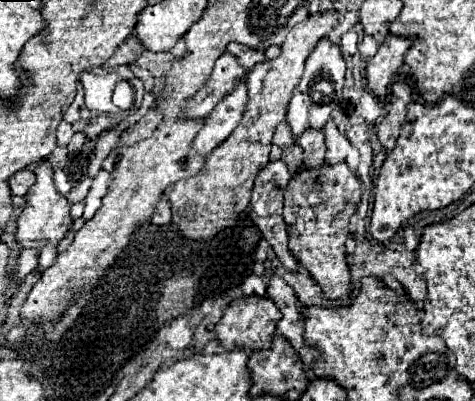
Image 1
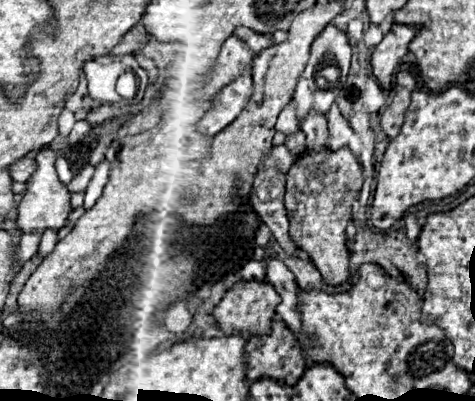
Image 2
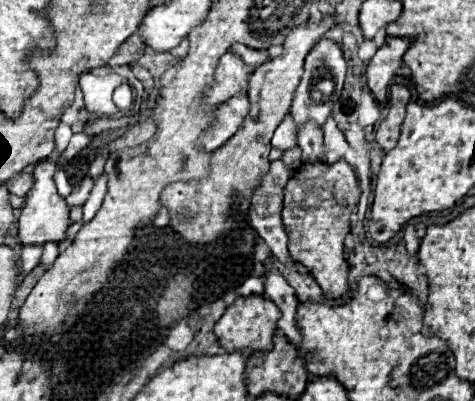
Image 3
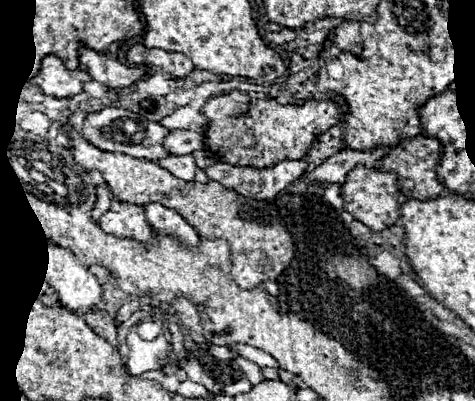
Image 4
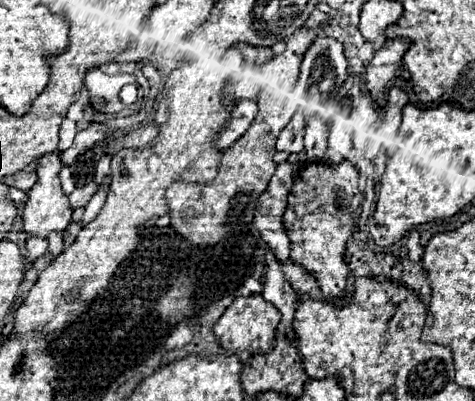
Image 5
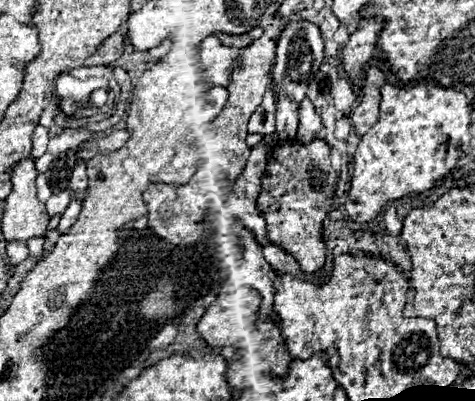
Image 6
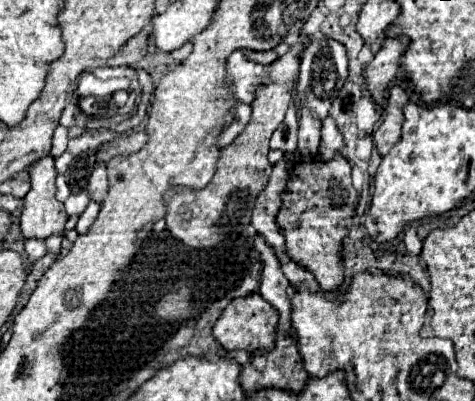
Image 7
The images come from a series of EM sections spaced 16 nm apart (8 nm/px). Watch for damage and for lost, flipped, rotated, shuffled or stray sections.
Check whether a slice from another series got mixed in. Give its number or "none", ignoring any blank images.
none

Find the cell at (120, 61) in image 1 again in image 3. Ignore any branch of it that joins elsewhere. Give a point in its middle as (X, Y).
(131, 52)

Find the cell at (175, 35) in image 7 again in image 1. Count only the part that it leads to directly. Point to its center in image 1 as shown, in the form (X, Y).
(159, 27)

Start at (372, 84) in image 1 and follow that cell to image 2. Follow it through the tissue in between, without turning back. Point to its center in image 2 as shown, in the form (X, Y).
(385, 58)

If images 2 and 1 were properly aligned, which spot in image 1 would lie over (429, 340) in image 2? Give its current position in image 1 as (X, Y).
(431, 351)

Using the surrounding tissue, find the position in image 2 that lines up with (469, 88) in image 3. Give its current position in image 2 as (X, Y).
(474, 78)

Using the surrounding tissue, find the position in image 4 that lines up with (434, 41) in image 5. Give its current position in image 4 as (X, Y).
(79, 21)

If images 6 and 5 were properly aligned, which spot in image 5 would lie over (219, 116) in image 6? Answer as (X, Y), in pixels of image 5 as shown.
(248, 132)

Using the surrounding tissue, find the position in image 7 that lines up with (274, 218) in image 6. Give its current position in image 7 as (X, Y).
(294, 235)

